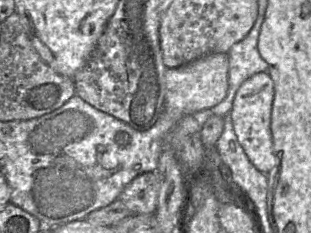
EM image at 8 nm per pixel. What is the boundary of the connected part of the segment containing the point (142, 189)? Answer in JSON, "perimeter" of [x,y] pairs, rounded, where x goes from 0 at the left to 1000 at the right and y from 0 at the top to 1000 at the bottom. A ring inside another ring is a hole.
{"perimeter":[[[505,730],[437,755],[392,820],[386,854],[431,923],[498,914],[514,820]]]}

